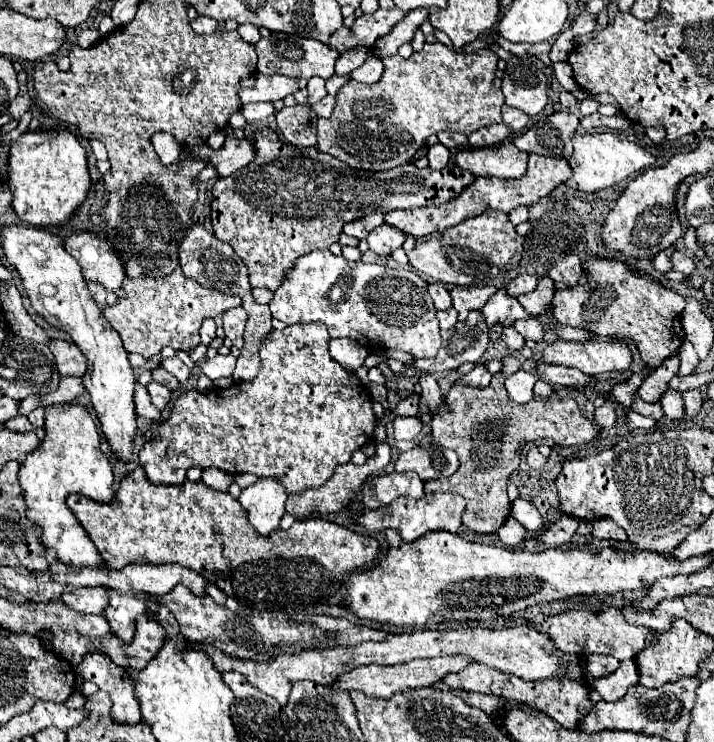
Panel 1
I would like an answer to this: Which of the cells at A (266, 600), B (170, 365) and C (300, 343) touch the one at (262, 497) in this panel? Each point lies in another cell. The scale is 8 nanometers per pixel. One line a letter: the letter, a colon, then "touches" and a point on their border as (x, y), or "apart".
A: touches (250, 522)
B: apart
C: touches (279, 482)

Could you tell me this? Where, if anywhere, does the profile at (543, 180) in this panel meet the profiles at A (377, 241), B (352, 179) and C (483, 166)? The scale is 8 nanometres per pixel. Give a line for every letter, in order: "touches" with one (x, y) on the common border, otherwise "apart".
A: touches (396, 227)
B: touches (432, 204)
C: touches (508, 179)

